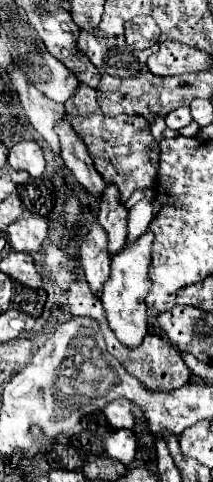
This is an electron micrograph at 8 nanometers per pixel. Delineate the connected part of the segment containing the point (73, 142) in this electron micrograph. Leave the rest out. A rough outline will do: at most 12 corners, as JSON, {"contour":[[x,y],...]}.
{"contour":[[67,118],[57,125],[65,166],[89,194],[107,182],[95,170],[83,140]]}

